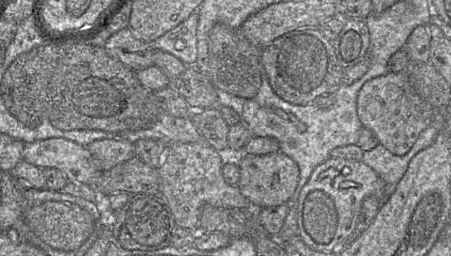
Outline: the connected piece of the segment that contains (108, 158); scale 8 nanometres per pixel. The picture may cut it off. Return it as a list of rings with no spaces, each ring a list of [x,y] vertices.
[[[120,138],[96,140],[86,146],[97,169],[107,171],[135,156],[134,143]]]

